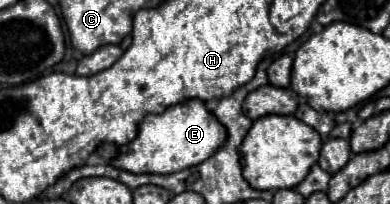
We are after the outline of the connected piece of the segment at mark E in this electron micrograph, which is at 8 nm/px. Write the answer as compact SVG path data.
M189 99L169 107L161 115L147 115L139 125L139 135L129 145L119 147L121 155L113 161L115 167L131 173L177 173L203 163L227 141L227 129L217 117L207 111L205 101Z

